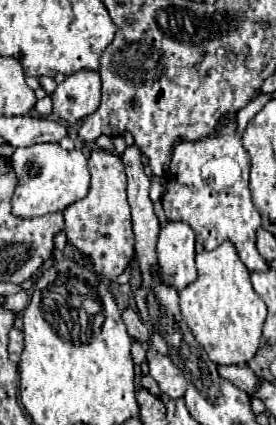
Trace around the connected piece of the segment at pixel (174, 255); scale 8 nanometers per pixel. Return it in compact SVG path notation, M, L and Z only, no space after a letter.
M168 220L158 234L158 264L168 284L182 290L196 280L194 232L186 222Z

